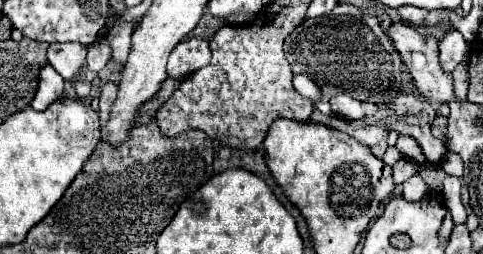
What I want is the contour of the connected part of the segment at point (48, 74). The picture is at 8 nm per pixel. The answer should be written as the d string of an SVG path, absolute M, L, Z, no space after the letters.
M46 65L40 73L38 91L36 91L36 97L30 107L36 111L44 111L48 105L58 101L62 97L62 93L64 93L64 79L50 65Z

